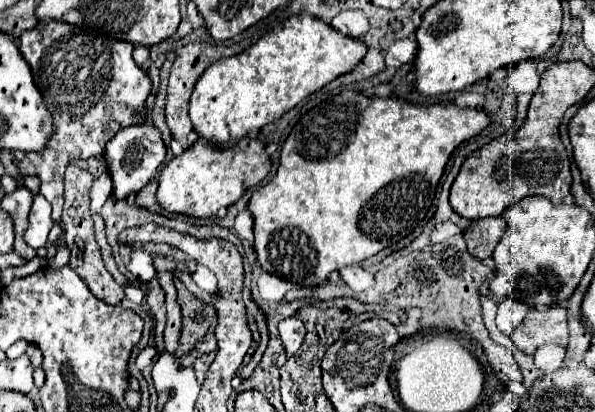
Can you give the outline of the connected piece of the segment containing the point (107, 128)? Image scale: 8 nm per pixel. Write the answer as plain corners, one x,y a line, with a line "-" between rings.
43,20
39,26
25,30
19,38
21,54
33,70
37,88
41,90
47,108
55,114
55,136
41,152
29,152
19,162
19,172
41,178
41,194
53,206
53,222
63,228
61,208
63,208
63,174
71,160
91,158
103,154
103,146
123,128
145,122
145,100
151,94
149,76
135,64
131,52
133,44
107,38
103,34
91,34
89,28
65,24
59,20

